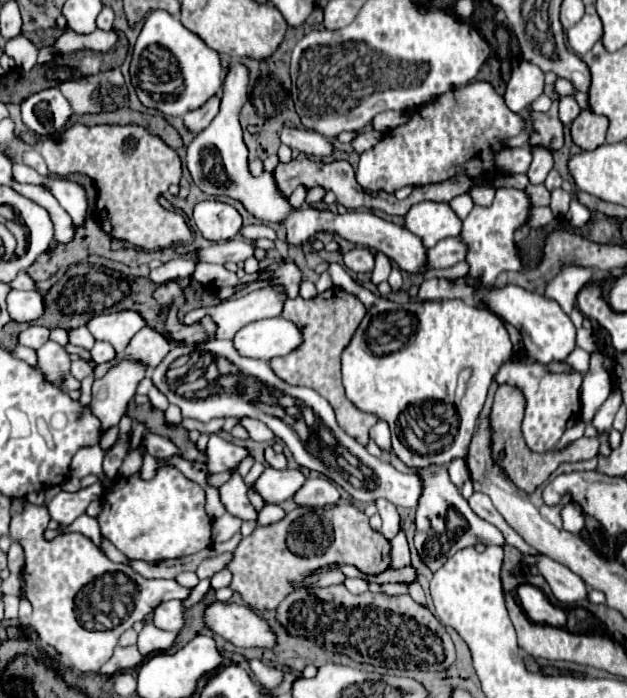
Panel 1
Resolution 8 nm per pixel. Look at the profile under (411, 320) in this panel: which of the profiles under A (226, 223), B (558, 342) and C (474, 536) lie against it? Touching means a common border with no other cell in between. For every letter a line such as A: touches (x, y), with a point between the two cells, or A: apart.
A: apart
B: touches (495, 314)
C: touches (423, 467)

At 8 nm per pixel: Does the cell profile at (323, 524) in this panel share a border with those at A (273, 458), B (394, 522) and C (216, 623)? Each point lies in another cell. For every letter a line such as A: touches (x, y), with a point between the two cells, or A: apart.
A: apart
B: touches (384, 536)
C: touches (250, 607)

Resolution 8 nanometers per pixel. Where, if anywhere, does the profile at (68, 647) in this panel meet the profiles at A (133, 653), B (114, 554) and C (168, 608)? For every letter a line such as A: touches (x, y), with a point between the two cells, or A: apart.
A: touches (108, 659)
B: touches (109, 558)
C: touches (163, 602)

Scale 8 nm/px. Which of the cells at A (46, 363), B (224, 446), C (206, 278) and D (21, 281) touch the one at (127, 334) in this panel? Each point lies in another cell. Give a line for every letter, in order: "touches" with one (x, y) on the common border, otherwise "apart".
A: apart
B: apart
C: apart
D: apart

